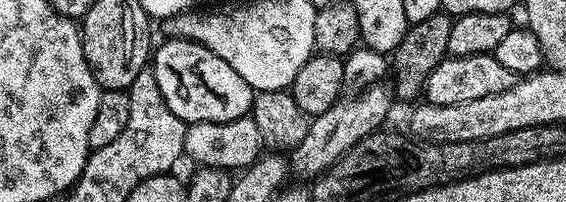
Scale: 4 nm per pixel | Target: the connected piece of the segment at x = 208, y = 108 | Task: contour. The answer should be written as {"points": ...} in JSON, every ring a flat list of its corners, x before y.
{"points":[[168,39,158,49,154,53,152,68,165,103,180,120,187,123,230,123,251,114,254,102,253,86,213,49,208,49,199,41,187,39]]}

